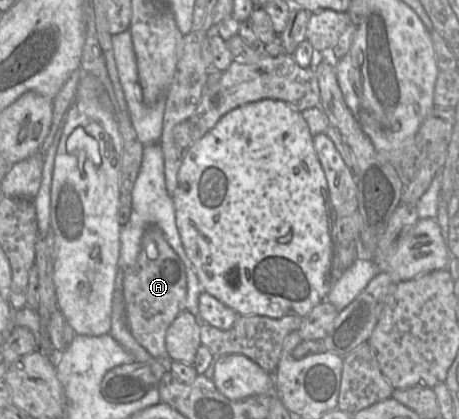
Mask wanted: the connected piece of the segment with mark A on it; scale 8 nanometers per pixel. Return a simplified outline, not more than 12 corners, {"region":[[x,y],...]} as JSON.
{"region":[[158,227],[122,267],[127,323],[156,360],[186,310],[183,261]]}

